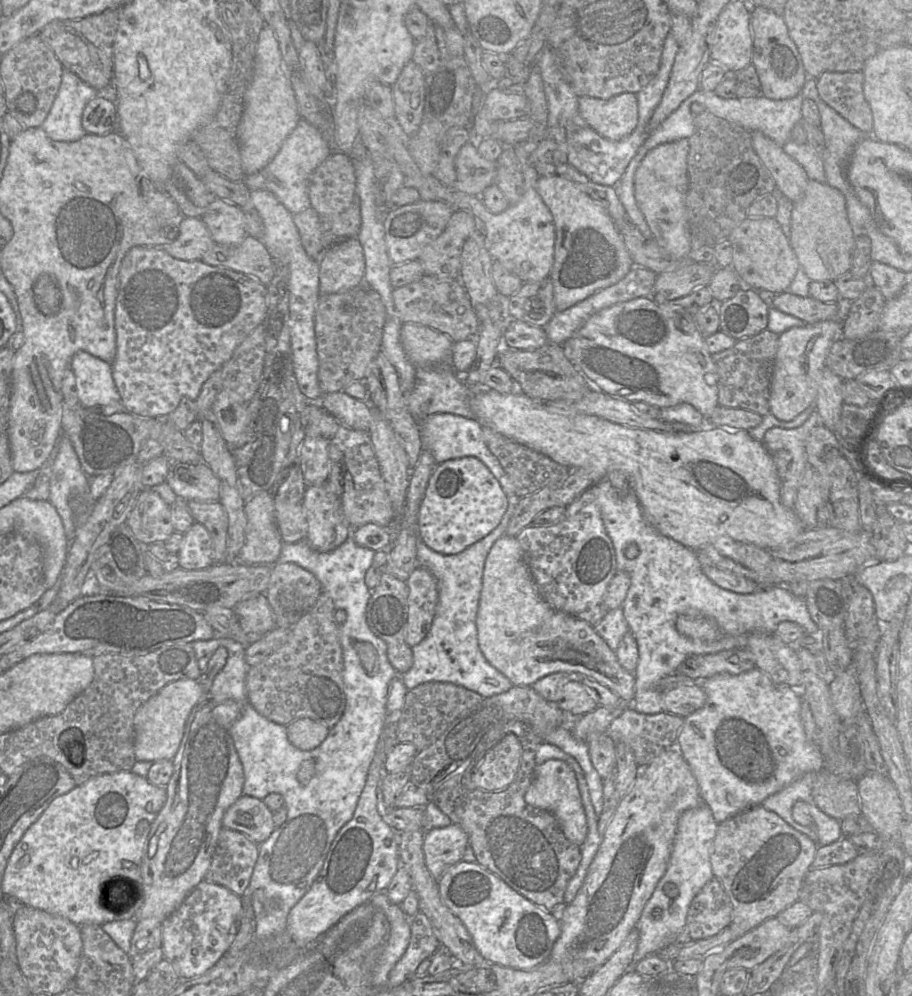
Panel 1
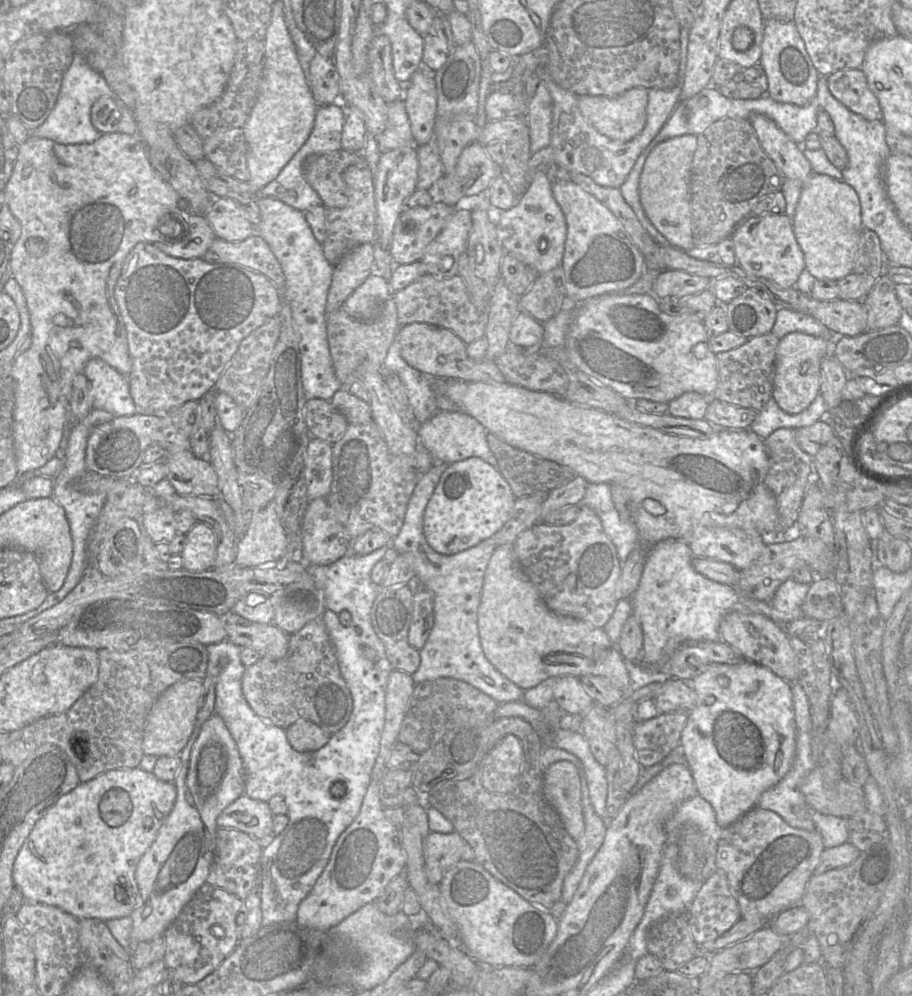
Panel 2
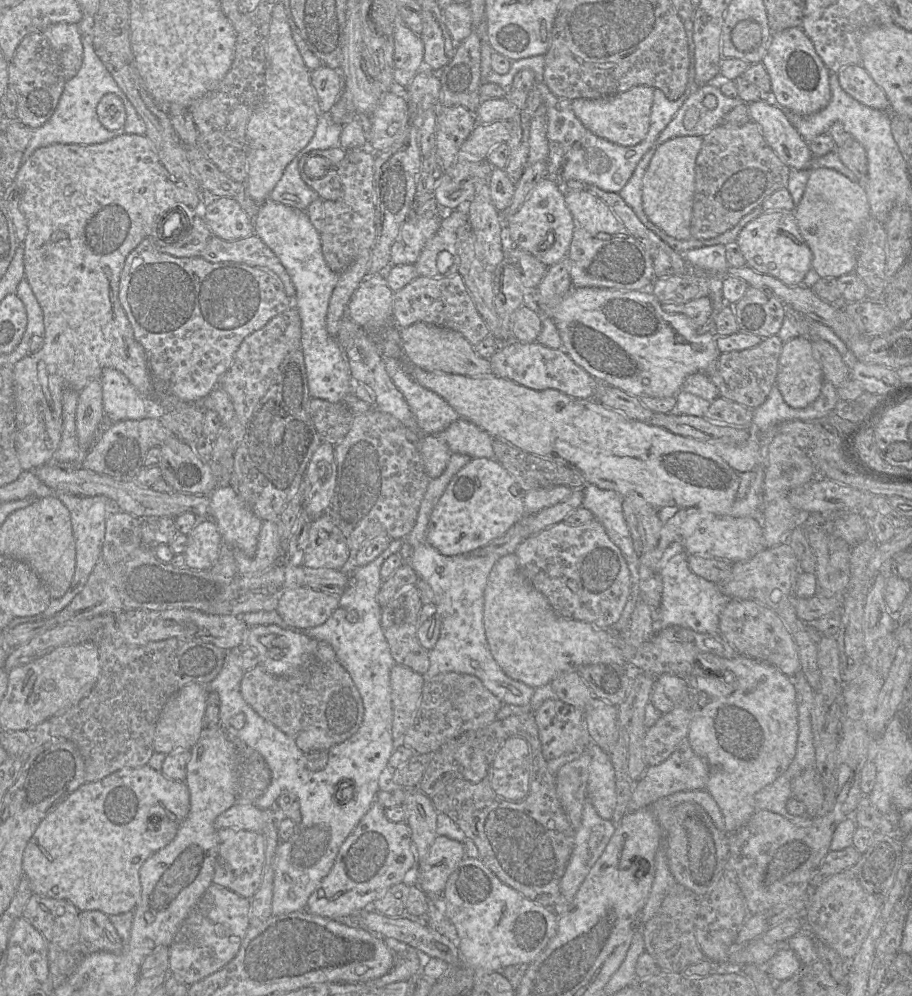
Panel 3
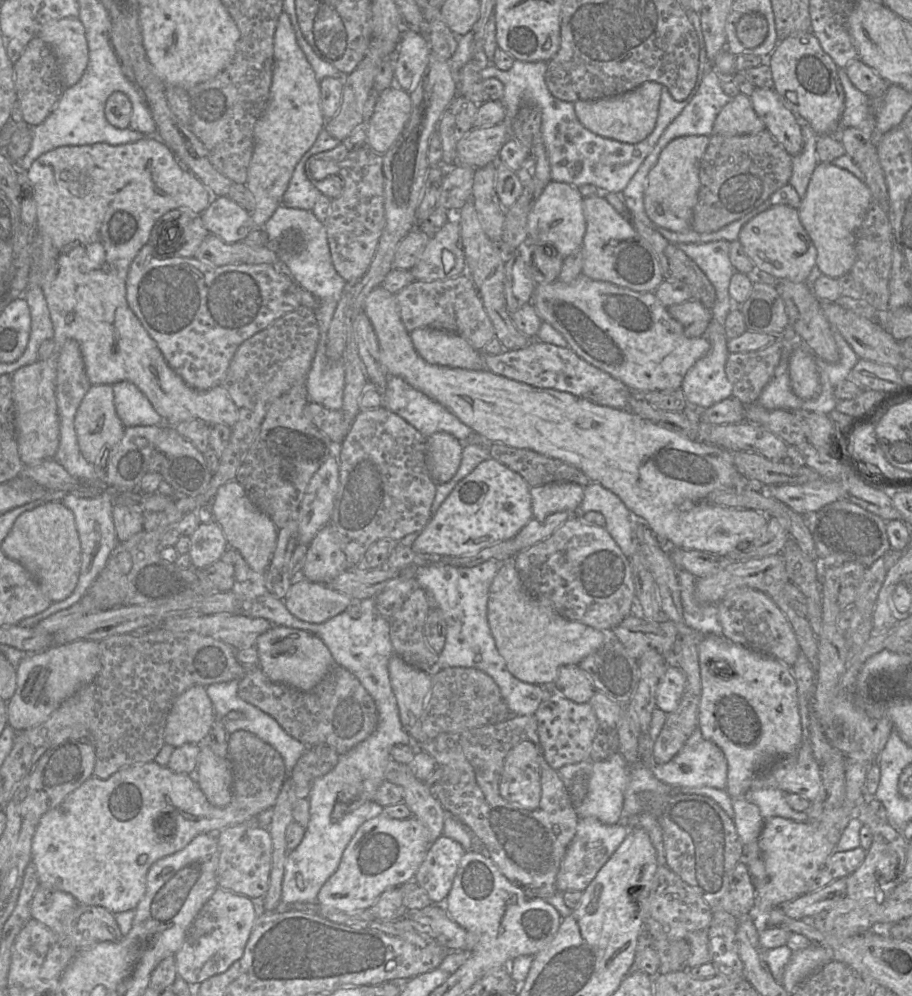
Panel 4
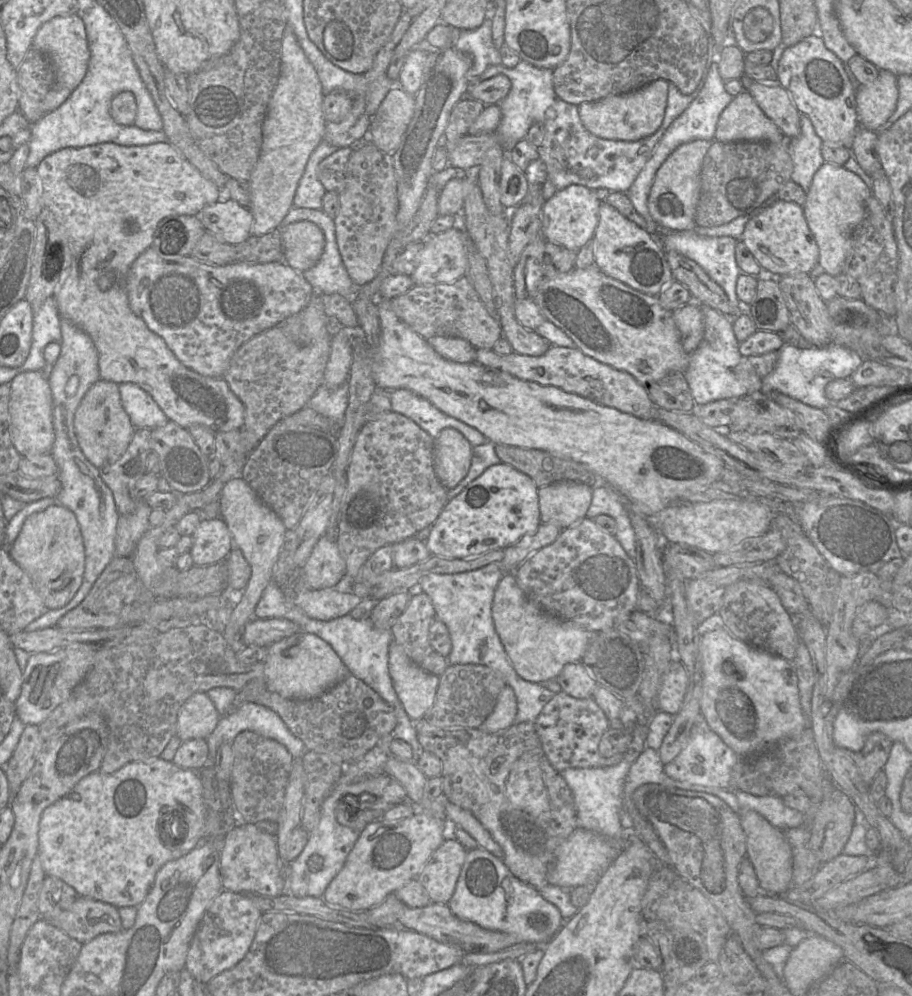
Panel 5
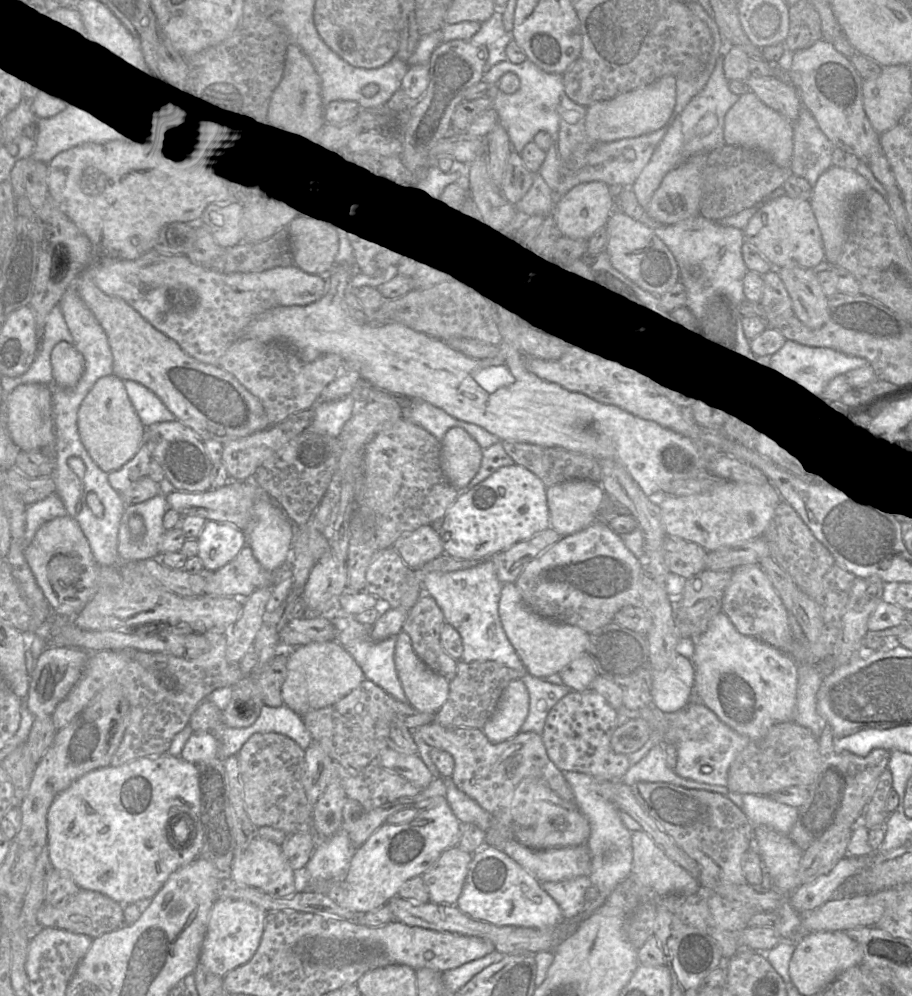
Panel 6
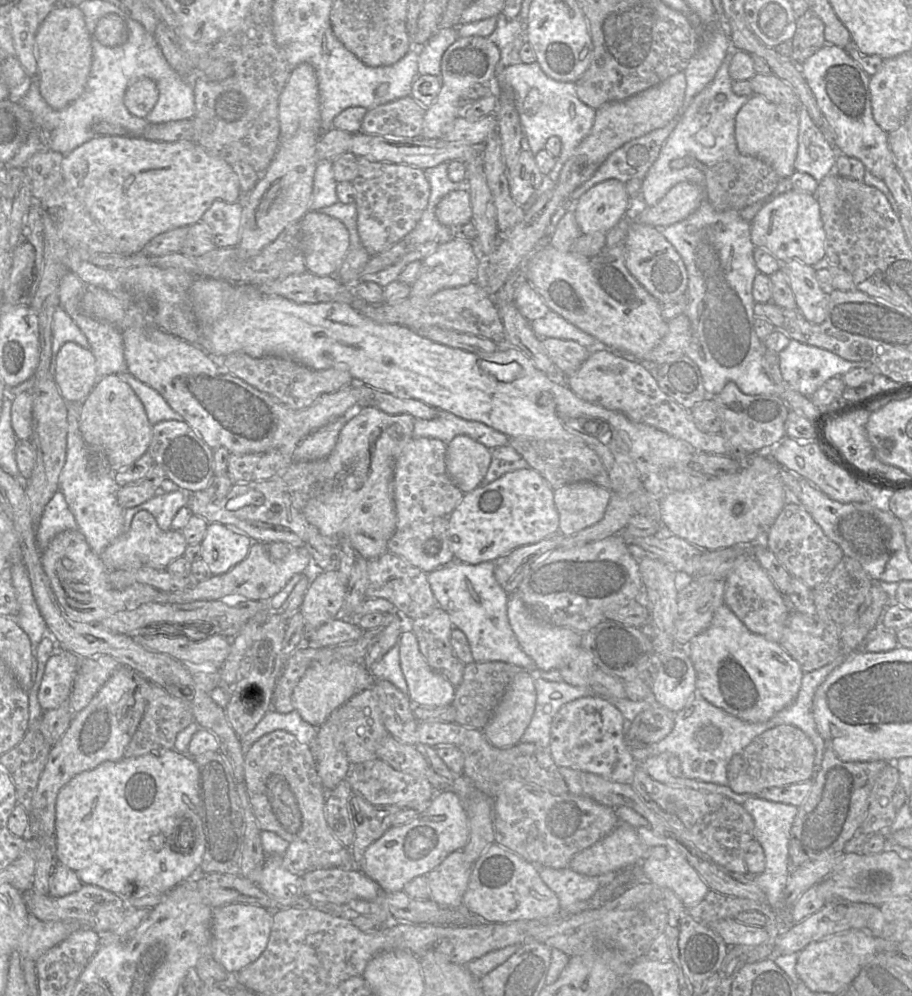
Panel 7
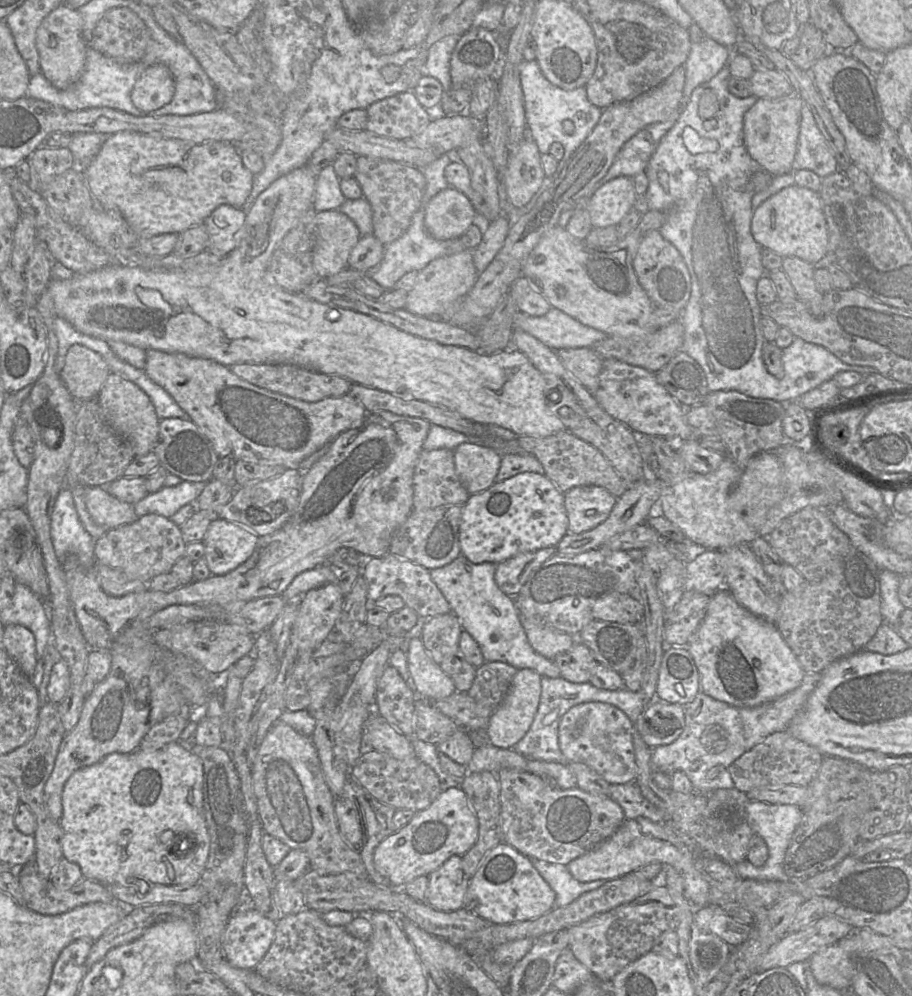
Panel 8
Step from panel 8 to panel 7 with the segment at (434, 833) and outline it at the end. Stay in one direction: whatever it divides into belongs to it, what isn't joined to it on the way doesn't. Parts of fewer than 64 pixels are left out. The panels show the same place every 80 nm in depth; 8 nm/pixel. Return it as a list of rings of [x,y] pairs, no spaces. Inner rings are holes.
[[[452,790],[437,792],[427,809],[408,823],[391,826],[366,849],[362,873],[388,893],[401,891],[415,877],[427,875],[453,851],[463,850],[468,840],[468,815],[463,801]]]

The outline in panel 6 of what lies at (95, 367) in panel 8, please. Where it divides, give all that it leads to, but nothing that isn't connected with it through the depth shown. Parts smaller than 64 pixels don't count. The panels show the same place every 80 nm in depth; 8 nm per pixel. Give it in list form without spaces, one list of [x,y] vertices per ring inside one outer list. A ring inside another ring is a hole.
[[[62,341],[51,352],[53,383],[61,388],[72,388],[80,380],[85,360],[74,344]]]

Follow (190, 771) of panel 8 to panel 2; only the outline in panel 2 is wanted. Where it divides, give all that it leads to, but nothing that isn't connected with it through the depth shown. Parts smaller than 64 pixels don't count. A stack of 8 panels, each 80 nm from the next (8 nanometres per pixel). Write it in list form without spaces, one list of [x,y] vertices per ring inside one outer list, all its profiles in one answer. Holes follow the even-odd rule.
[[[139,767],[109,770],[87,782],[79,783],[75,789],[62,796],[33,827],[31,833],[21,847],[13,865],[15,889],[21,891],[25,901],[58,907],[78,920],[96,918],[105,922],[109,919],[130,916],[137,906],[136,895],[140,894],[135,877],[138,862],[155,841],[160,826],[174,807],[176,797],[177,789],[174,783],[161,781],[155,777],[153,773],[145,772]],[[241,795],[218,816],[219,828],[236,829],[267,842],[273,837],[273,817],[267,802]],[[123,890],[128,891],[125,896],[126,902],[124,903],[117,900],[115,896],[116,891]]]

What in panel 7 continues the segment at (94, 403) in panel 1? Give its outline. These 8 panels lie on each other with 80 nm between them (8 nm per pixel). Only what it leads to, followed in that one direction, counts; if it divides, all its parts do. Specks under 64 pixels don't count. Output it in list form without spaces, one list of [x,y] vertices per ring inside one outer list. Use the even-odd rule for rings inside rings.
[[[128,371],[118,375],[126,382],[141,400],[149,422],[154,425],[164,420],[183,420],[167,401],[152,387],[135,378]]]

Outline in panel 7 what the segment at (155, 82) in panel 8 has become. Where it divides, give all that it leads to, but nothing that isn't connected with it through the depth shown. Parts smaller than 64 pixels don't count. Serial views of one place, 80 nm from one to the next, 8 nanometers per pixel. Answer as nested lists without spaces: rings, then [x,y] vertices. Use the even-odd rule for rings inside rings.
[[[142,78],[126,90],[124,104],[133,116],[145,118],[157,103],[158,97],[155,81]]]

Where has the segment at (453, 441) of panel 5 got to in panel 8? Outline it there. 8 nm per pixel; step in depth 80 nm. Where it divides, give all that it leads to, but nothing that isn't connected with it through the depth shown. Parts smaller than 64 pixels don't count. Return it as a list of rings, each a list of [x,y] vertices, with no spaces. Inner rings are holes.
[[[462,443],[454,451],[456,474],[470,495],[485,491],[495,483],[501,456],[476,443]]]

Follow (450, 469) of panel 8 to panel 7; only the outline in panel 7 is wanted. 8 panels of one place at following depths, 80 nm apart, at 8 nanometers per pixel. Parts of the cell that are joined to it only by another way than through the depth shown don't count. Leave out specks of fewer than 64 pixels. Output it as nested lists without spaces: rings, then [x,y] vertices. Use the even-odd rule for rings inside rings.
[[[413,437],[398,457],[392,481],[397,530],[414,522],[448,517],[462,500],[464,493],[454,484],[446,469],[447,445],[430,437]]]

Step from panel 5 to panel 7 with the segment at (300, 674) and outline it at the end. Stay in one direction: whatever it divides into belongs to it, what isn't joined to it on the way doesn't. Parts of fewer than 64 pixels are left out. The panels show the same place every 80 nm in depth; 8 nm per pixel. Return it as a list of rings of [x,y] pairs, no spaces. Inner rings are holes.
[[[335,661],[328,665],[311,665],[293,690],[295,710],[307,723],[319,727],[330,714],[354,695],[370,688],[375,678],[362,661]]]

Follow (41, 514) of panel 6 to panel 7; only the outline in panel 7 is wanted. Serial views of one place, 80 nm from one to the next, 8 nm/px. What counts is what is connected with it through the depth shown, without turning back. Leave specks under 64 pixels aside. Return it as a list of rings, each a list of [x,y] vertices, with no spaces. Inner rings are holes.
[[[58,490],[45,506],[38,522],[36,545],[43,551],[57,534],[65,530],[78,530],[78,525],[63,493]]]

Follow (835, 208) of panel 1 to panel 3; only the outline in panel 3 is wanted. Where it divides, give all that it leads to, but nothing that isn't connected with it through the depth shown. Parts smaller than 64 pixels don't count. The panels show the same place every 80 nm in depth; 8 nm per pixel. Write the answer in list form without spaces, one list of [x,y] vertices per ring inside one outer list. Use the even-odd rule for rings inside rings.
[[[813,166],[794,214],[799,231],[812,252],[811,268],[821,278],[837,279],[852,273],[860,232],[870,217],[870,206],[863,187],[835,170]]]

